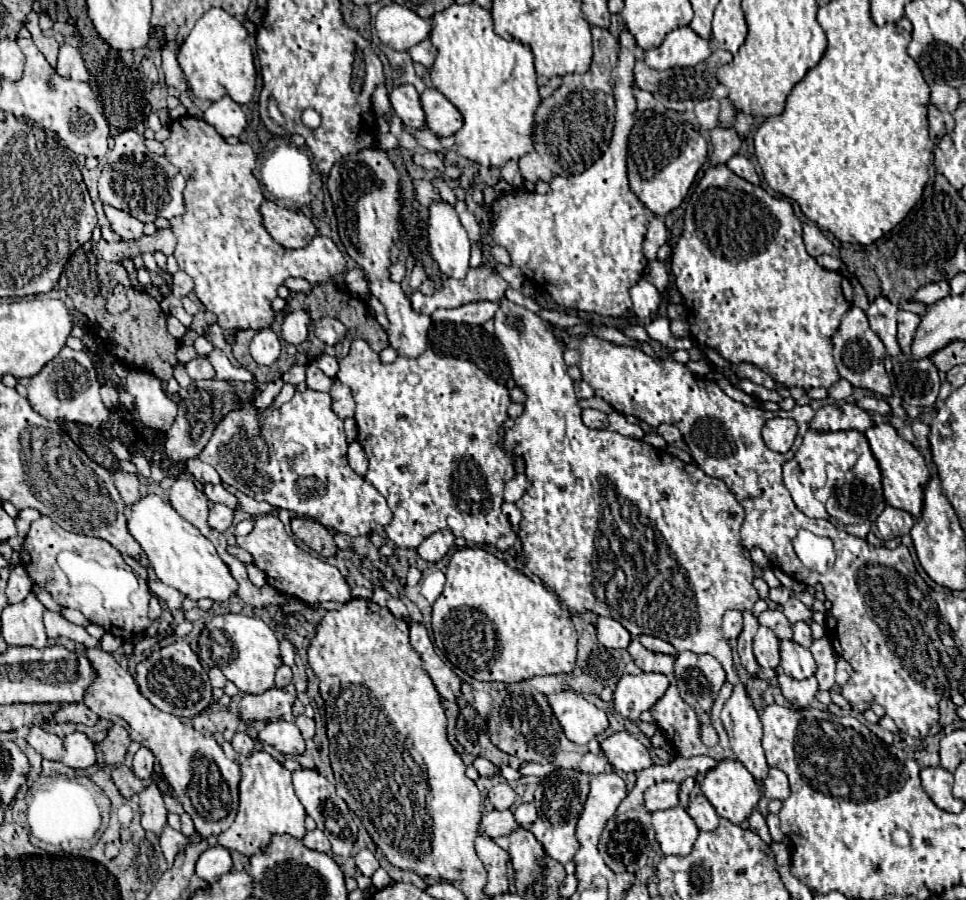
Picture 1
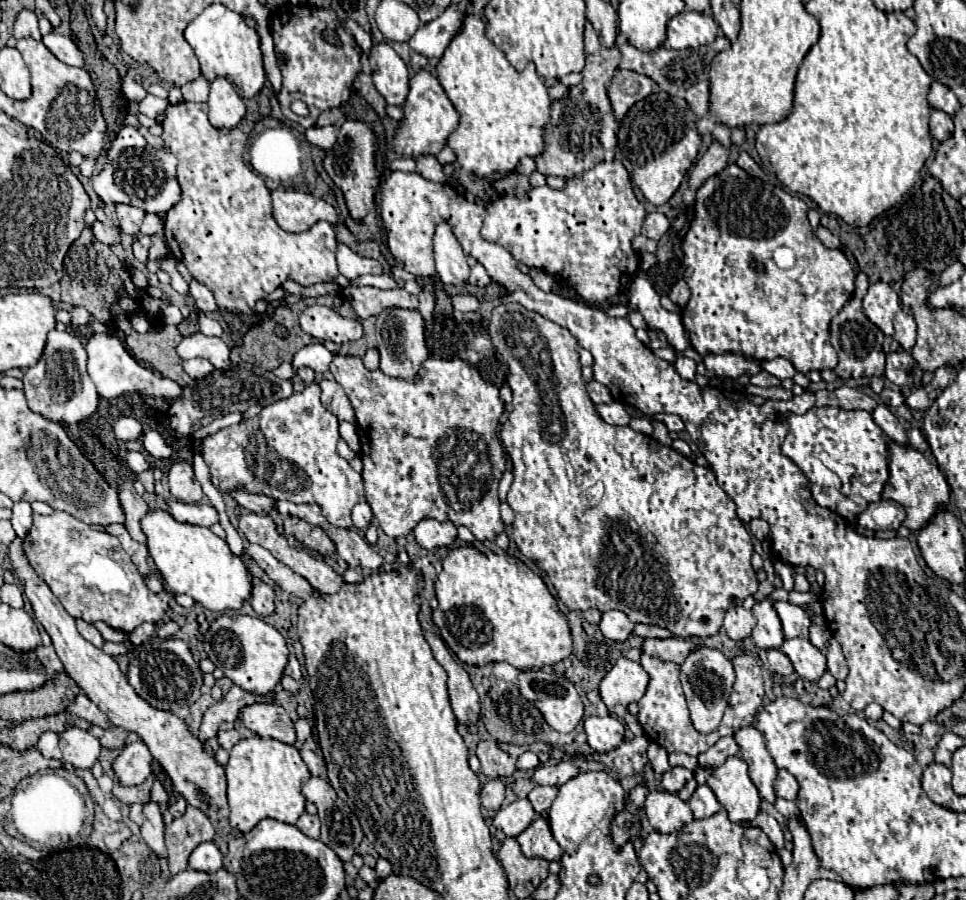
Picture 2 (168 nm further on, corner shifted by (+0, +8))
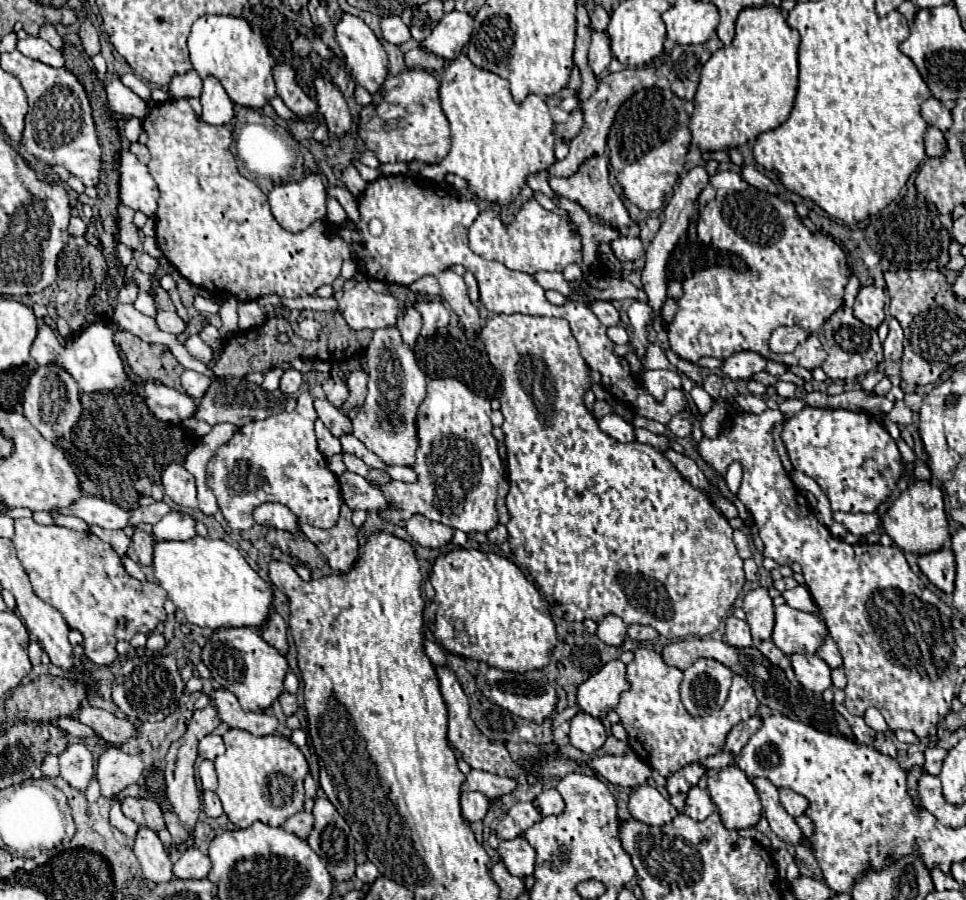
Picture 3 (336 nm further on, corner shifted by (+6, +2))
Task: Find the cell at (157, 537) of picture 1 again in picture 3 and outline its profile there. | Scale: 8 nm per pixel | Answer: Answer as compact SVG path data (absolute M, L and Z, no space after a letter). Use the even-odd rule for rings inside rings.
M193 537L187 541L157 541L153 545L153 573L159 585L169 593L169 599L185 613L187 621L199 627L219 629L219 627L261 627L271 609L273 591L245 561L245 557L225 541Z

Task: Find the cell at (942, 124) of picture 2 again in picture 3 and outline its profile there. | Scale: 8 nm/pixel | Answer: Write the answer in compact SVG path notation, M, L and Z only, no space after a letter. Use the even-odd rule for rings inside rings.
M929 125L927 131L925 131L925 153L929 157L941 157L947 149L947 143L945 143L945 135L941 129Z

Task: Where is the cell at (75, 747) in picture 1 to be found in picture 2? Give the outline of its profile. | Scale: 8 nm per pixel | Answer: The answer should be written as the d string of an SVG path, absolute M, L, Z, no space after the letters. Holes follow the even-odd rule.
M77 727L61 733L59 747L63 751L63 759L75 769L91 769L101 751L99 741L89 731L81 731Z

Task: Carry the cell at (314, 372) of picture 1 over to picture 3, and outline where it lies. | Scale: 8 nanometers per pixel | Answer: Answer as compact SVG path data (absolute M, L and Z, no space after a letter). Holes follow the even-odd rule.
M289 369L281 377L281 387L279 389L283 393L287 393L287 395L293 395L293 393L297 393L301 389L301 385L303 385L303 375L299 371L295 371L295 369Z

